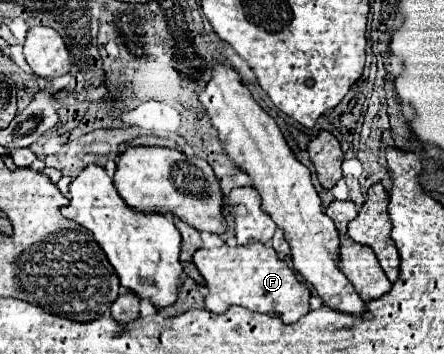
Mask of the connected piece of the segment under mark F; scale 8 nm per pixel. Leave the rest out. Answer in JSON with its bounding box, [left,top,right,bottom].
[193,242,311,324]

